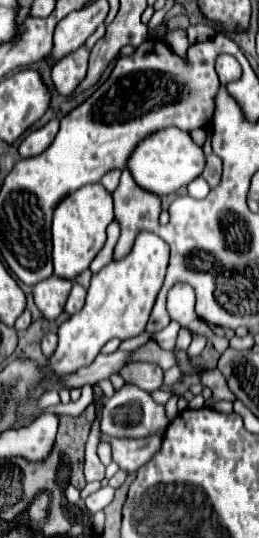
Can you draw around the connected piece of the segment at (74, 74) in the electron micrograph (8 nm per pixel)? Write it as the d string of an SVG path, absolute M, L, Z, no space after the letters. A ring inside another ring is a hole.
M100 24L96 28L96 32L86 40L86 44L64 56L60 62L54 64L52 68L52 86L60 96L70 96L74 92L74 88L80 84L80 80L86 76L86 68L88 68L88 56L94 48L94 44L104 36L104 24Z

